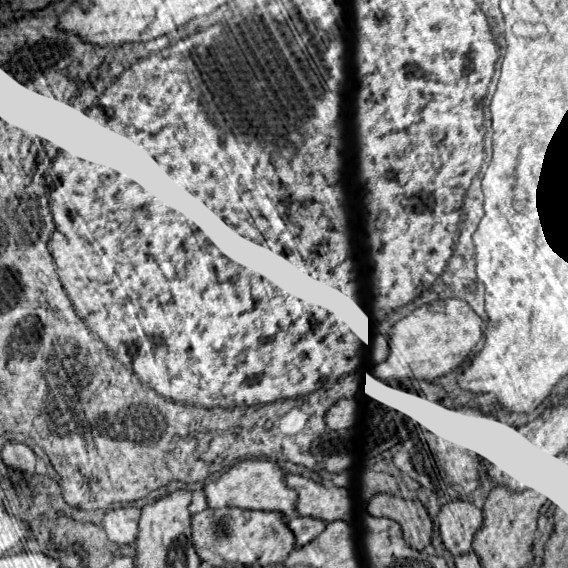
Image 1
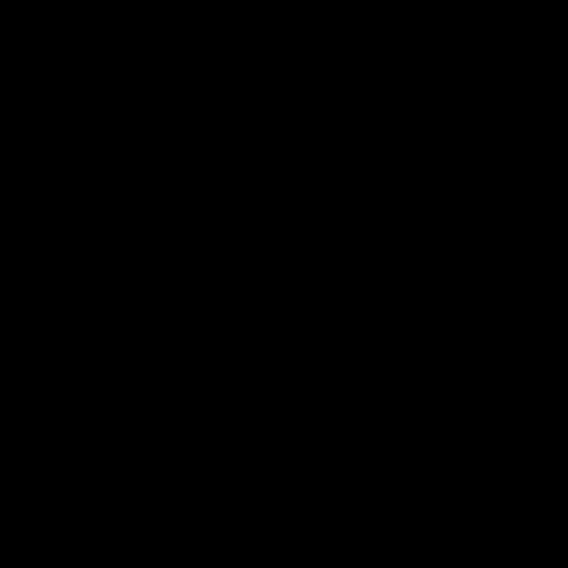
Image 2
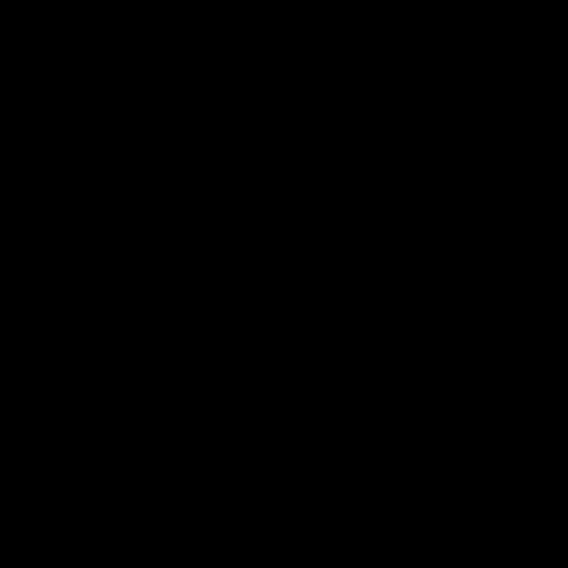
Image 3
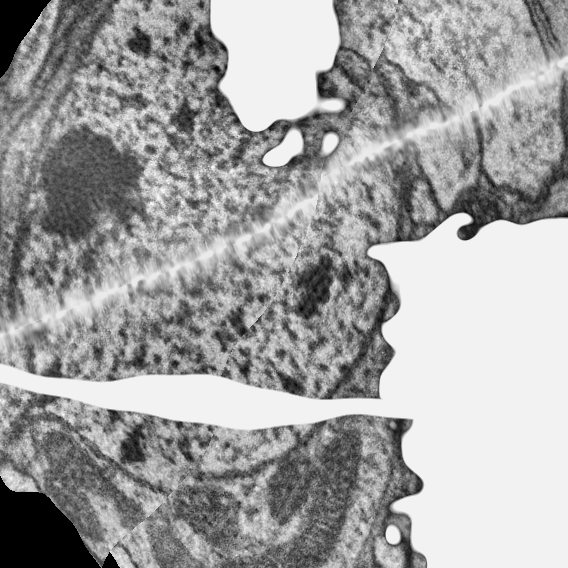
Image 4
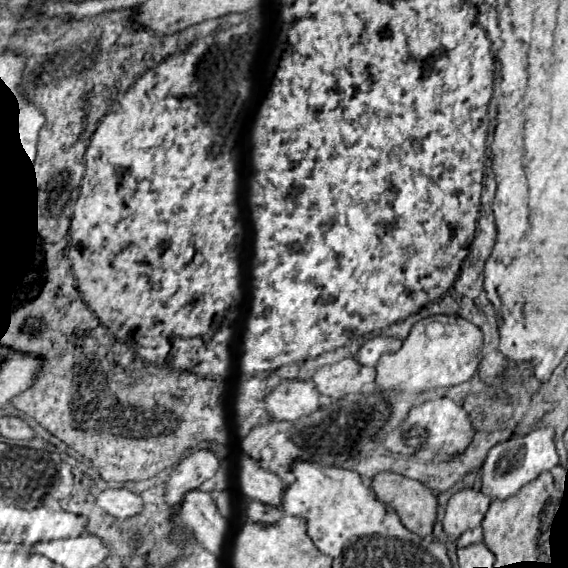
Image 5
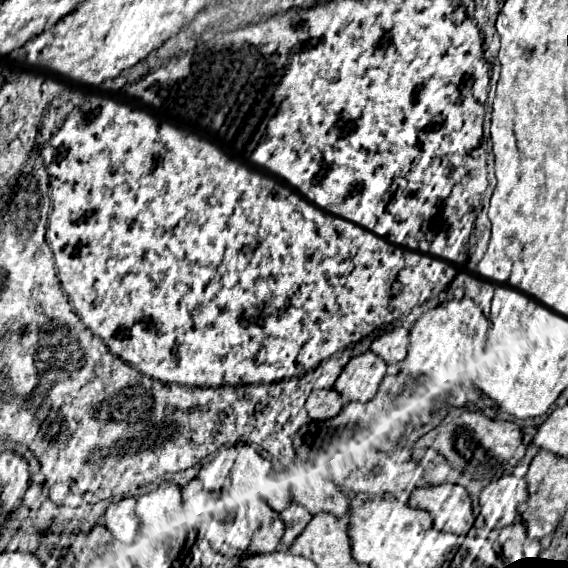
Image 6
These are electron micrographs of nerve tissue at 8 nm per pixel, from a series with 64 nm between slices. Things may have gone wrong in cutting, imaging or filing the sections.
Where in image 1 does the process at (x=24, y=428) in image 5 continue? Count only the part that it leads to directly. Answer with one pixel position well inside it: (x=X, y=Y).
(x=14, y=455)

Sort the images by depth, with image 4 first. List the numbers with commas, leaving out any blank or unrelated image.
4, 6, 1, 5

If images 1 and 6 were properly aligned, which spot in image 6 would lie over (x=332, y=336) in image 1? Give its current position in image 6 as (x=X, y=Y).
(x=309, y=319)

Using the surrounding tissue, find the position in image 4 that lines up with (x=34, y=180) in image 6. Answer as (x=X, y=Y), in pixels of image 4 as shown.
(x=52, y=431)

